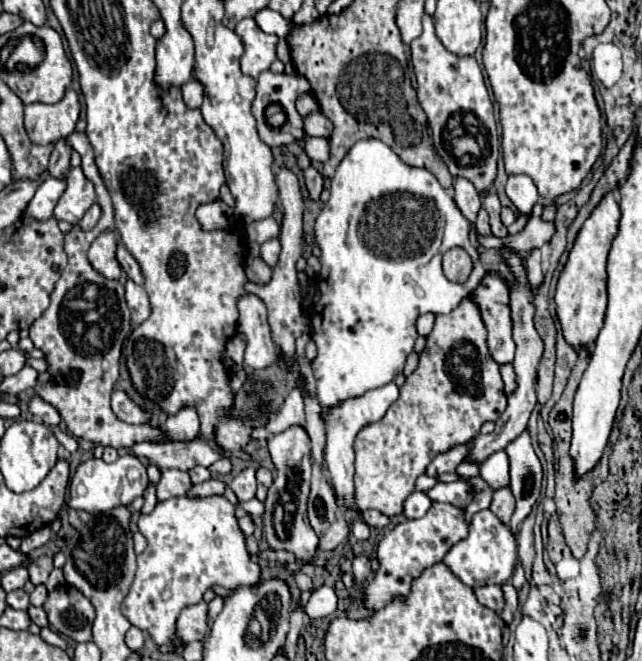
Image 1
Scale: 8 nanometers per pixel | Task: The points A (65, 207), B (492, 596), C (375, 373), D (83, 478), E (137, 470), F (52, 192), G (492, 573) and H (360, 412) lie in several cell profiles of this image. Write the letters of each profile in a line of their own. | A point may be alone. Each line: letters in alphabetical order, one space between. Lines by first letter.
A
B
C
D E
F
G
H

